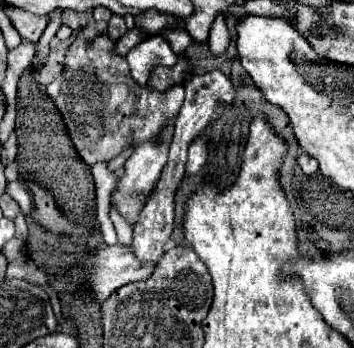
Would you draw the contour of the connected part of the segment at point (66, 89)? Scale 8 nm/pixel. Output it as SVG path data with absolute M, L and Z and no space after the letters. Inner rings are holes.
M90 20L66 52L62 64L66 84L62 86L62 94L54 98L72 144L80 160L88 166L110 162L126 146L156 138L162 124L176 114L184 102L184 88L180 84L168 88L166 94L140 88L130 76L126 58L116 56L112 50L114 42L108 38L108 22Z

